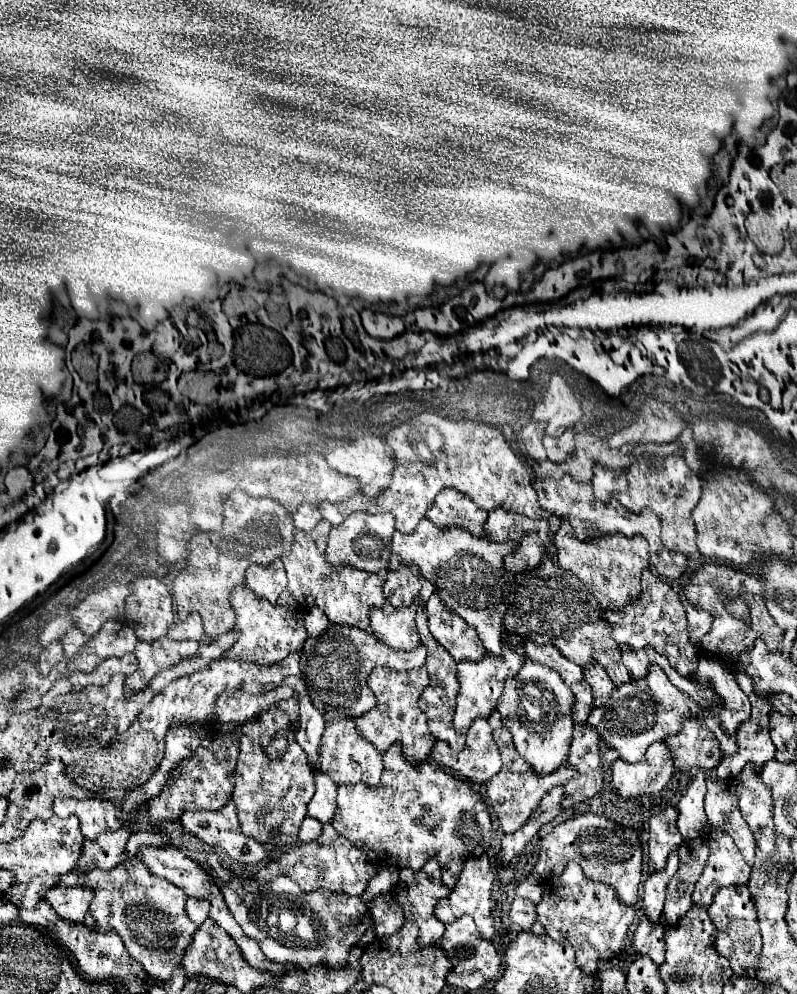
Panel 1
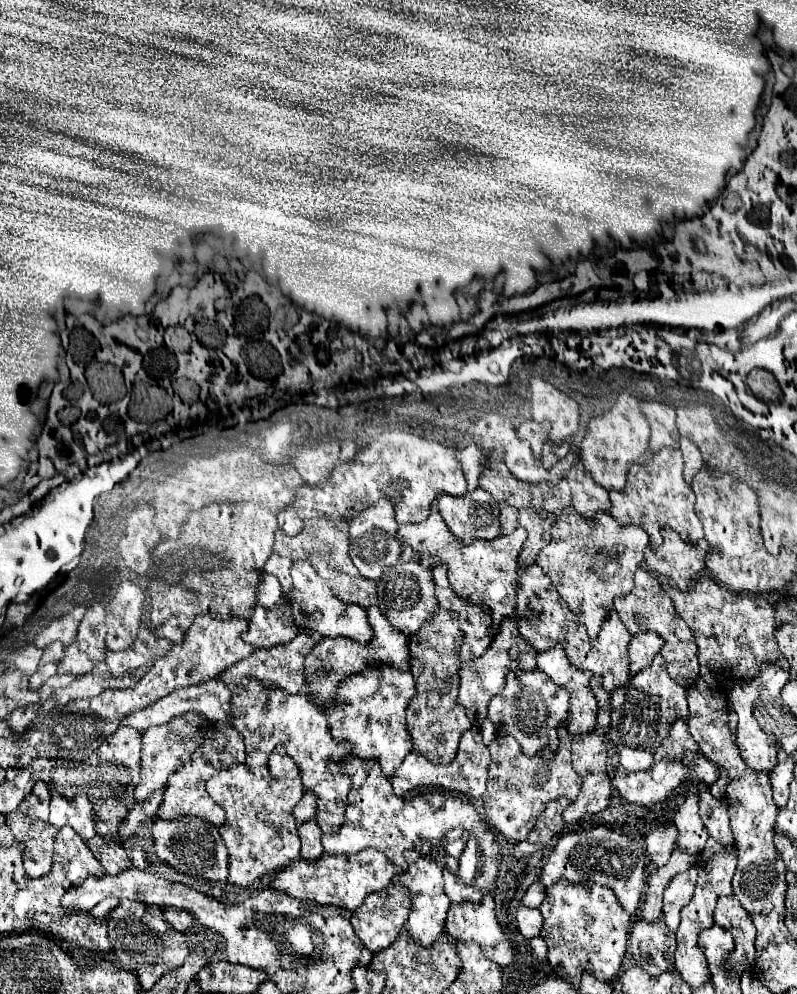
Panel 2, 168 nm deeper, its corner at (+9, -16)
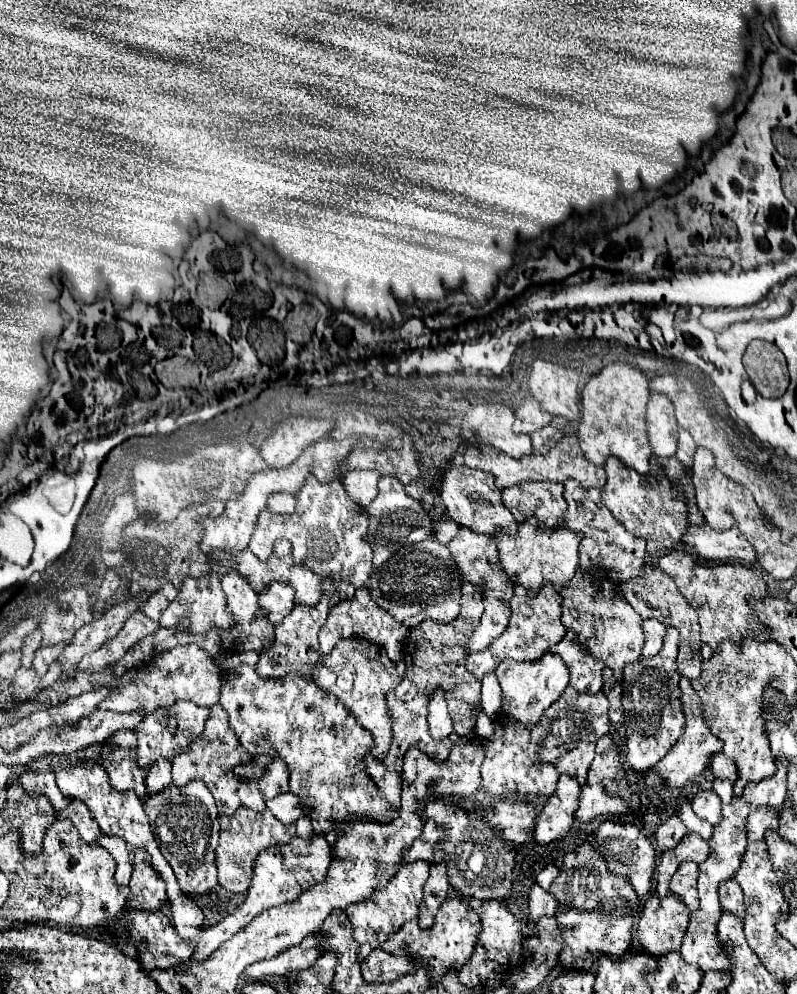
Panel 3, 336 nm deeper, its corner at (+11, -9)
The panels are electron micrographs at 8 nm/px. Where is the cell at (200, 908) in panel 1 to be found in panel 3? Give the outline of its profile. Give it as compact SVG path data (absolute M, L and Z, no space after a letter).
M136 849L134 853L134 871L130 877L130 899L128 905L140 911L160 911L166 905L164 881L156 877L150 855L146 849Z

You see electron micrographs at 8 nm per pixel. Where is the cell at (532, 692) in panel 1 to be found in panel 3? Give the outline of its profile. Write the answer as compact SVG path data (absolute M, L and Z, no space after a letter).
M544 653L540 659L530 663L516 663L512 659L504 659L496 667L496 675L502 687L502 709L514 719L520 719L522 725L532 729L540 715L564 693L568 685L568 669L556 653Z

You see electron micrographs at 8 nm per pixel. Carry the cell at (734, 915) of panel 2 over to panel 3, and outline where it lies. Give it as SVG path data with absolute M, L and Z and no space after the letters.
M734 879L722 881L718 893L720 893L720 903L726 911L730 911L738 917L744 917L744 895L742 895L740 885Z

